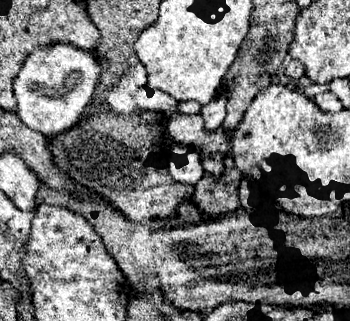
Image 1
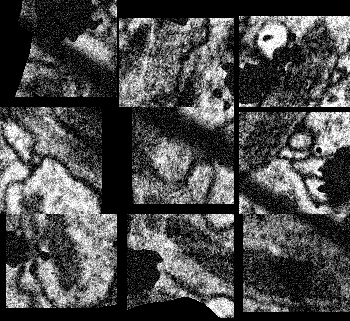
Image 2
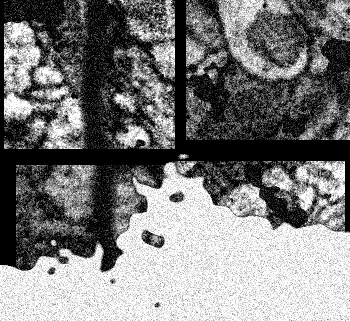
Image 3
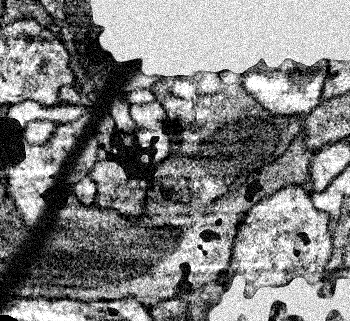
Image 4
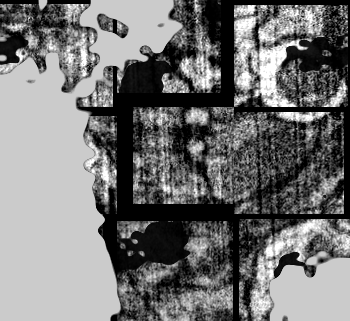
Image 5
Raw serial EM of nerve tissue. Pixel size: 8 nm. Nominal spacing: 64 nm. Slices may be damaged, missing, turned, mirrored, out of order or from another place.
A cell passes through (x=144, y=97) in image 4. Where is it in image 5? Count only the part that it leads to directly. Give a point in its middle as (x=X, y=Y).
(x=196, y=118)

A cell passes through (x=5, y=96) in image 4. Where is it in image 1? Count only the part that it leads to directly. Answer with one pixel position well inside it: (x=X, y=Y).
(x=335, y=37)

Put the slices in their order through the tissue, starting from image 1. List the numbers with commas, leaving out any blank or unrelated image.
1, 4, 2, 3, 5

